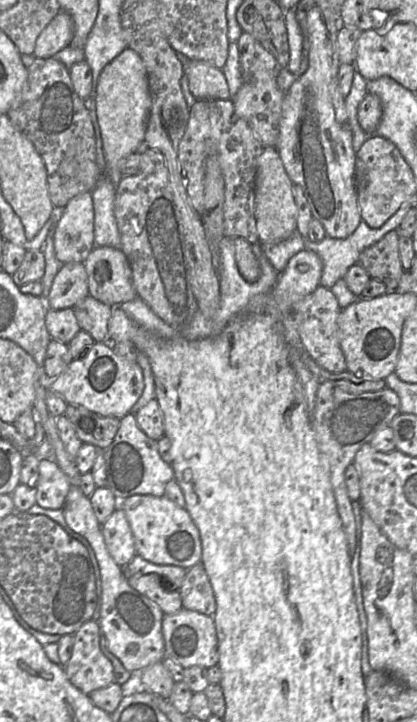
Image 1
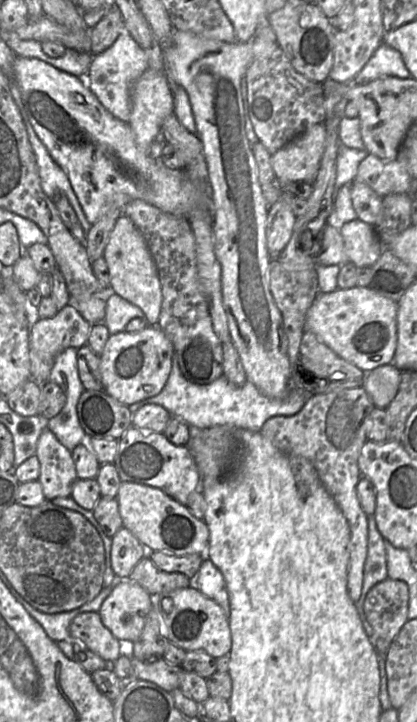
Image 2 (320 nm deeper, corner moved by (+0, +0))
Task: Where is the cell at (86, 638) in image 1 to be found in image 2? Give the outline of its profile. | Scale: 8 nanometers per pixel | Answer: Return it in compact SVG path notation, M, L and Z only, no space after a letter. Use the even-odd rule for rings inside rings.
M98 612L78 614L70 623L71 637L83 642L90 650L109 663L125 652L121 641L103 624Z

